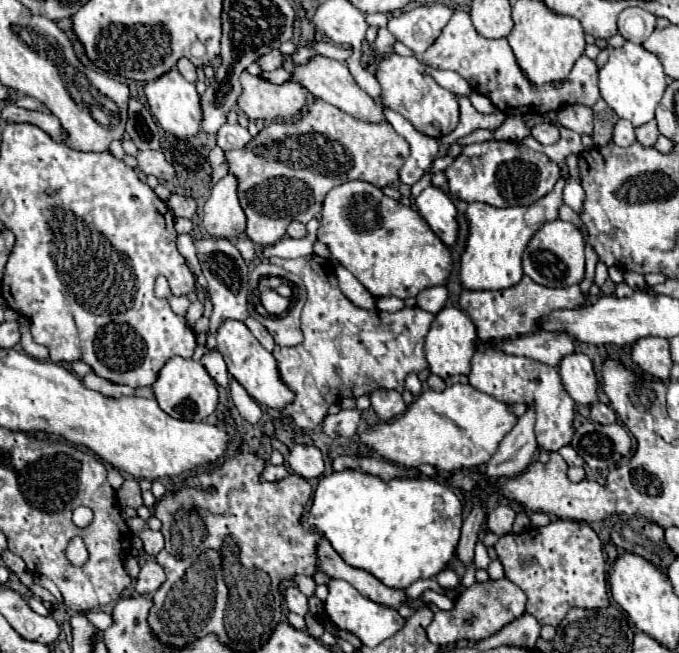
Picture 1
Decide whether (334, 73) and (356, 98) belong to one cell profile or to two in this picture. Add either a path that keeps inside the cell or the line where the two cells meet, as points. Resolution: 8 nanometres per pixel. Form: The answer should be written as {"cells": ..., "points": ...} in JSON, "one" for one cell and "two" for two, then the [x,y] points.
{"cells":"one","points":[[345,82]]}

